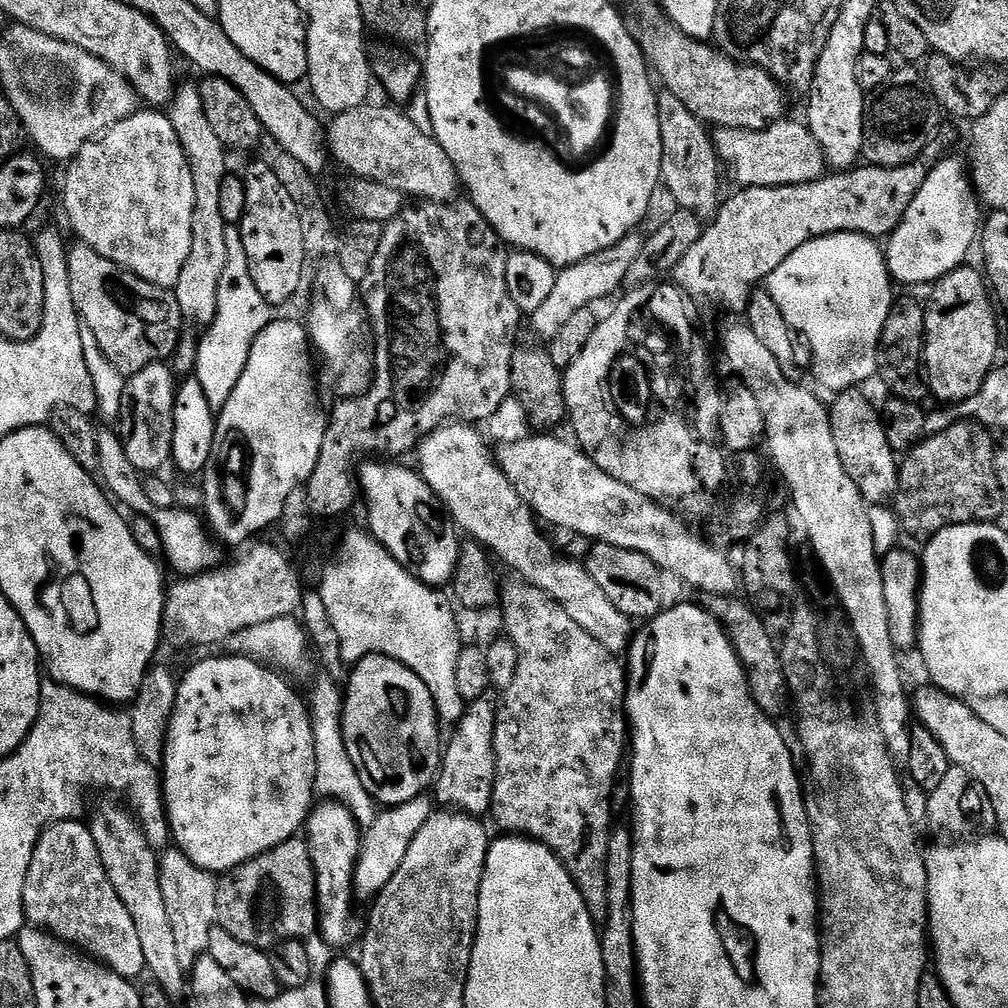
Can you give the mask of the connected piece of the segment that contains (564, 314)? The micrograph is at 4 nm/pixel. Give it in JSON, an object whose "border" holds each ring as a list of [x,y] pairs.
{"border":[[[633,234],[622,238],[613,248],[587,256],[582,262],[571,264],[569,268],[559,269],[554,291],[547,296],[546,302],[542,302],[542,306],[538,306],[538,310],[530,314],[533,330],[544,339],[544,342],[551,342],[561,332],[562,326],[566,326],[568,319],[573,314],[578,314],[578,310],[592,308],[607,296],[615,297],[625,287],[626,274],[630,274],[630,266],[634,266],[638,254],[642,254],[645,241],[643,235],[640,237],[640,234]]]}

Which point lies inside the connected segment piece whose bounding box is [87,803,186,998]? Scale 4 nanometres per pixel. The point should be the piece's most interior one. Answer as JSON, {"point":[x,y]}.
{"point":[132,865]}

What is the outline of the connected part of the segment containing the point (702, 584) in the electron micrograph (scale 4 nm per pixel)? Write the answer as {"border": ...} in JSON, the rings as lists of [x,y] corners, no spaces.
{"border":[[[532,434],[526,440],[519,440],[513,444],[501,444],[494,452],[496,463],[506,474],[506,478],[510,478],[514,490],[518,490],[521,498],[528,503],[528,507],[545,525],[553,524],[556,528],[577,532],[578,535],[590,540],[589,542],[608,543],[622,550],[648,555],[662,573],[683,581],[689,589],[697,588],[697,593],[700,594],[709,592],[719,596],[731,596],[741,587],[733,557],[725,549],[716,547],[705,537],[704,541],[702,537],[695,536],[680,521],[683,519],[671,508],[663,508],[662,505],[655,504],[650,498],[646,498],[646,494],[638,494],[638,490],[616,481],[606,474],[605,470],[600,470],[583,449],[572,442],[567,444],[556,436],[558,435]]]}

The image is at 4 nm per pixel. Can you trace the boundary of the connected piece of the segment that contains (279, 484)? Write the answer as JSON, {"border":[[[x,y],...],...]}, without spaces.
{"border":[[[273,318],[270,323],[254,338],[254,346],[250,350],[250,358],[246,362],[246,370],[242,370],[242,378],[238,378],[238,386],[234,386],[234,394],[230,394],[230,402],[219,409],[216,418],[216,433],[214,434],[214,450],[207,468],[202,473],[204,479],[204,512],[207,527],[211,535],[215,537],[221,545],[244,544],[247,545],[251,536],[256,536],[259,532],[264,532],[280,515],[284,512],[284,507],[288,504],[288,499],[296,492],[296,487],[307,485],[310,474],[314,474],[314,466],[318,466],[318,458],[324,454],[324,439],[328,429],[329,413],[324,412],[320,405],[320,396],[316,393],[316,376],[312,373],[312,356],[308,353],[310,349],[310,337],[308,329],[303,323],[296,320],[280,320]]]}

